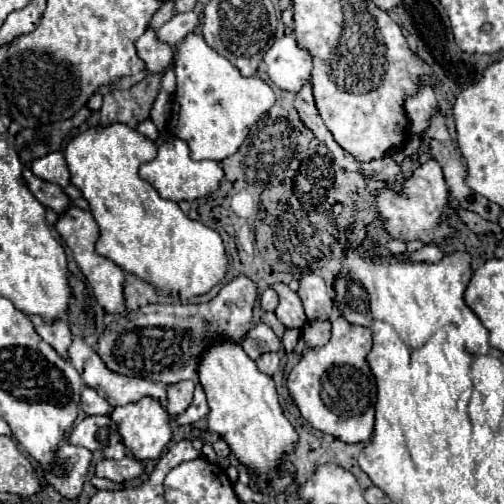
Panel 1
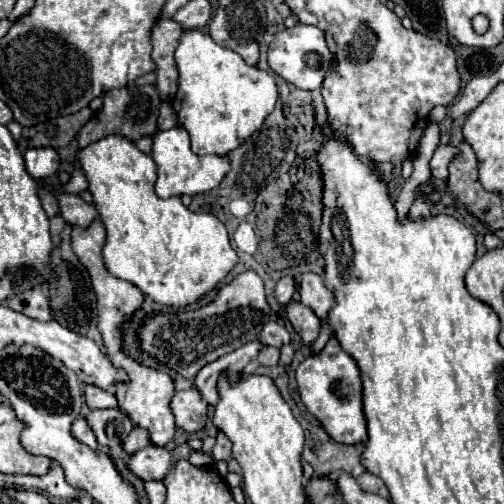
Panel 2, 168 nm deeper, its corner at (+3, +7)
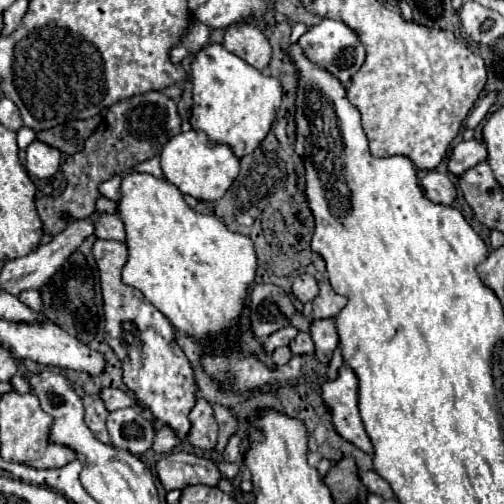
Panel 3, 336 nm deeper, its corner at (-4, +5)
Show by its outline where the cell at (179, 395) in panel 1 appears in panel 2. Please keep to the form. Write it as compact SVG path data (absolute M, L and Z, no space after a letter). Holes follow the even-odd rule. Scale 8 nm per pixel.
M195 388L175 392L171 410L175 414L177 426L189 434L203 430L207 424L207 404Z

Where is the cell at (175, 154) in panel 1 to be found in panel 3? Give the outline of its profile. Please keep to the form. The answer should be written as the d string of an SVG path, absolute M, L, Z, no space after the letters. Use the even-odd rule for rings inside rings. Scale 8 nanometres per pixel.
M200 130L180 132L170 138L160 154L164 178L174 184L182 194L190 194L198 200L218 200L226 194L230 184L240 172L240 162L228 146L208 146L206 134Z

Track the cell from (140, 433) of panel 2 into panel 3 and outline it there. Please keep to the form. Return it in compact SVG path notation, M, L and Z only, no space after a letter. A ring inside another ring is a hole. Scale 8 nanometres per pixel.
M164 426L164 428L156 430L154 440L152 440L152 450L160 452L160 454L168 454L178 442L180 442L180 438L172 432L172 428Z

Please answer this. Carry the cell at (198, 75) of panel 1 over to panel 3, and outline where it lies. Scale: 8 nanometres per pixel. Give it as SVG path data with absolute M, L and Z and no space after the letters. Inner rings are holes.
M206 44L202 50L198 50L190 68L194 102L190 114L192 128L206 132L210 146L230 146L238 158L256 150L276 120L282 102L280 82L272 76L264 76L242 58L228 52L222 44Z

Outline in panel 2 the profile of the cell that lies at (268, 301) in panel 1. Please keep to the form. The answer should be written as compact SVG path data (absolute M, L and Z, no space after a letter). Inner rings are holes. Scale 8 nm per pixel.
M283 276L275 286L275 298L279 304L291 302L293 292L295 292L295 278L293 276Z

